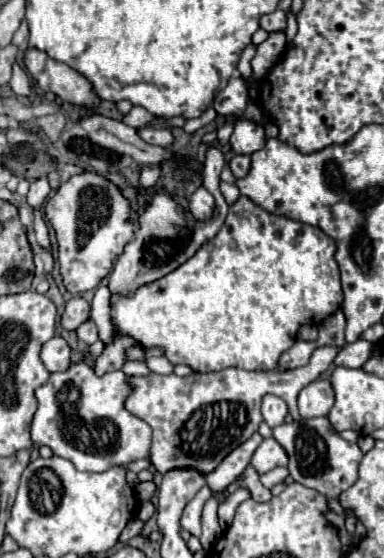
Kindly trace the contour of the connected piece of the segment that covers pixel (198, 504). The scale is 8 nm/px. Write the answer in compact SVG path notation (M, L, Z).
M204 486L192 502L188 502L188 506L184 508L184 512L181 517L180 524L182 528L186 528L192 536L200 536L201 529L201 517L202 510L204 508L204 502L212 496L212 490L208 486Z

